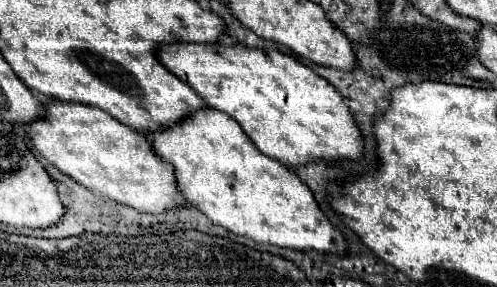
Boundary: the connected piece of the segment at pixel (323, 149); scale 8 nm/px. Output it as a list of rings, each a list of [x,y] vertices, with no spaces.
[[[165,43],[165,45],[157,47],[155,55],[165,69],[169,69],[183,83],[187,83],[209,107],[219,109],[219,111],[227,113],[231,119],[235,119],[241,125],[241,129],[247,133],[247,137],[253,141],[253,145],[257,145],[259,151],[263,151],[263,155],[273,157],[275,161],[283,163],[283,165],[305,165],[313,159],[357,159],[357,157],[361,157],[361,147],[363,147],[361,133],[355,127],[355,121],[351,117],[351,111],[343,103],[343,97],[323,77],[313,73],[307,65],[303,65],[301,61],[297,61],[291,55],[285,55],[277,49],[253,49],[253,47],[247,47],[247,45],[223,45],[223,43],[169,43],[169,45]]]

